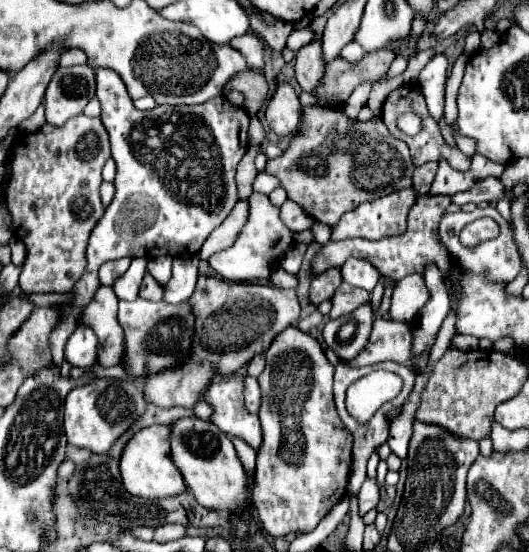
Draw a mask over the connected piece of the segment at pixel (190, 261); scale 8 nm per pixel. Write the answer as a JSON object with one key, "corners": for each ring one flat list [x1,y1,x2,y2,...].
{"corners":[[185,254,185,256,175,256,173,260,173,276,165,286,165,302,179,304,183,300,189,300,191,294,195,292,197,284,197,266,199,258,197,254]]}

